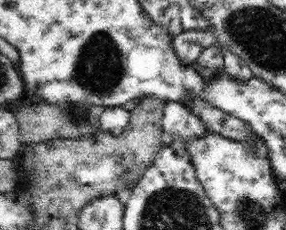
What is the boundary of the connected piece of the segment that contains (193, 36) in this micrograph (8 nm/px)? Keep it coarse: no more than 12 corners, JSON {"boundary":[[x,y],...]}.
{"boundary":[[212,28],[173,36],[174,51],[184,65],[200,50],[217,43]]}

